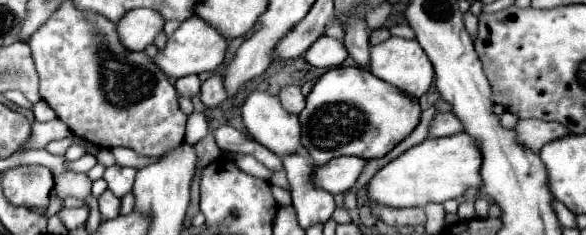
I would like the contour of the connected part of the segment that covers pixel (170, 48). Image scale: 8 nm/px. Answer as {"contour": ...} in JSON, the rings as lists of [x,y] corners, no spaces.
{"contour":[[[193,16],[189,20],[185,20],[175,34],[167,40],[165,50],[159,50],[155,56],[155,64],[169,76],[169,78],[181,78],[181,76],[189,76],[189,74],[201,74],[201,72],[213,72],[223,64],[225,52],[227,52],[229,40],[213,30],[213,26],[209,22],[205,22],[199,16]]]}

